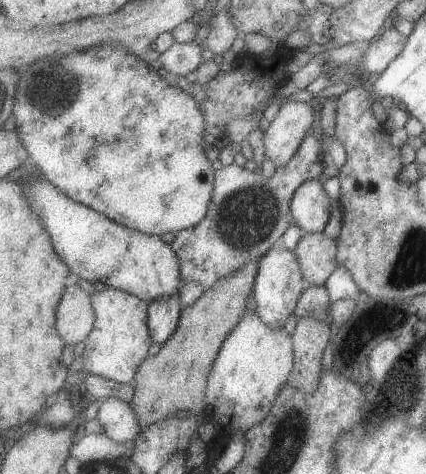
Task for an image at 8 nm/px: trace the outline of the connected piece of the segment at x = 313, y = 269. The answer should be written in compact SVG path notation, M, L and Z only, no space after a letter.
M324 232L305 233L294 250L303 277L310 285L325 284L336 267L337 242Z

